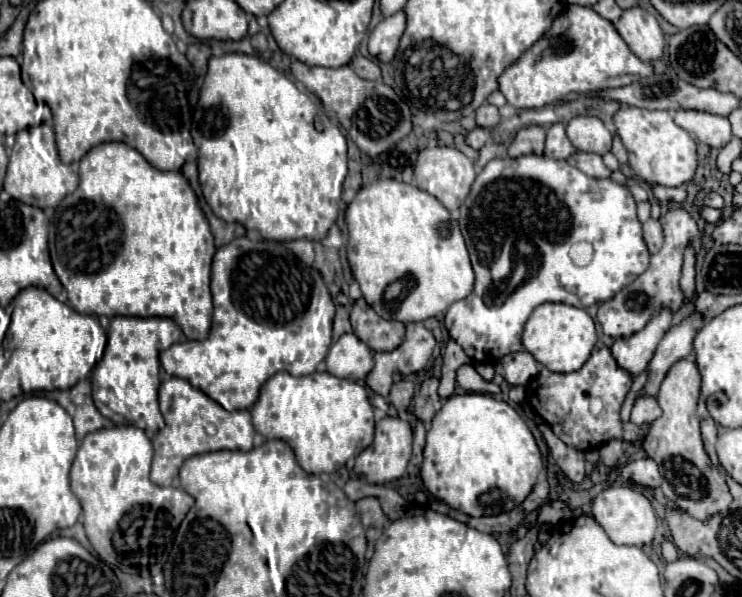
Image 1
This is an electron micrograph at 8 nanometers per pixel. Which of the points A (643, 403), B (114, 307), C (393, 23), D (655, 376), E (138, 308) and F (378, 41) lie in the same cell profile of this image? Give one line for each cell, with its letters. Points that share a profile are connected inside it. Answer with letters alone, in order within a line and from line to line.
A
B E
C F
D

